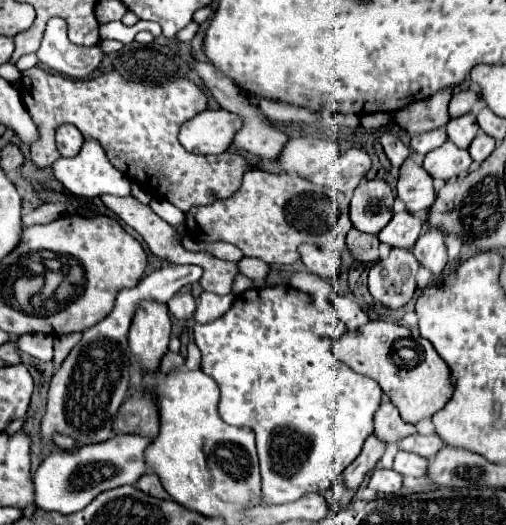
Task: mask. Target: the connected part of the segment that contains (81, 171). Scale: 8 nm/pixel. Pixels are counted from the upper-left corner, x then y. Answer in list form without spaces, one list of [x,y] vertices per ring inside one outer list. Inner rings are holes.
[[[87,140],[81,148],[81,152],[73,158],[57,158],[53,162],[53,174],[55,178],[75,196],[81,198],[95,198],[101,194],[111,194],[113,196],[125,197],[131,195],[130,180],[125,174],[121,174],[119,170],[115,170],[115,166],[111,166],[107,162],[107,156],[103,152],[103,148],[95,142],[95,140]]]

